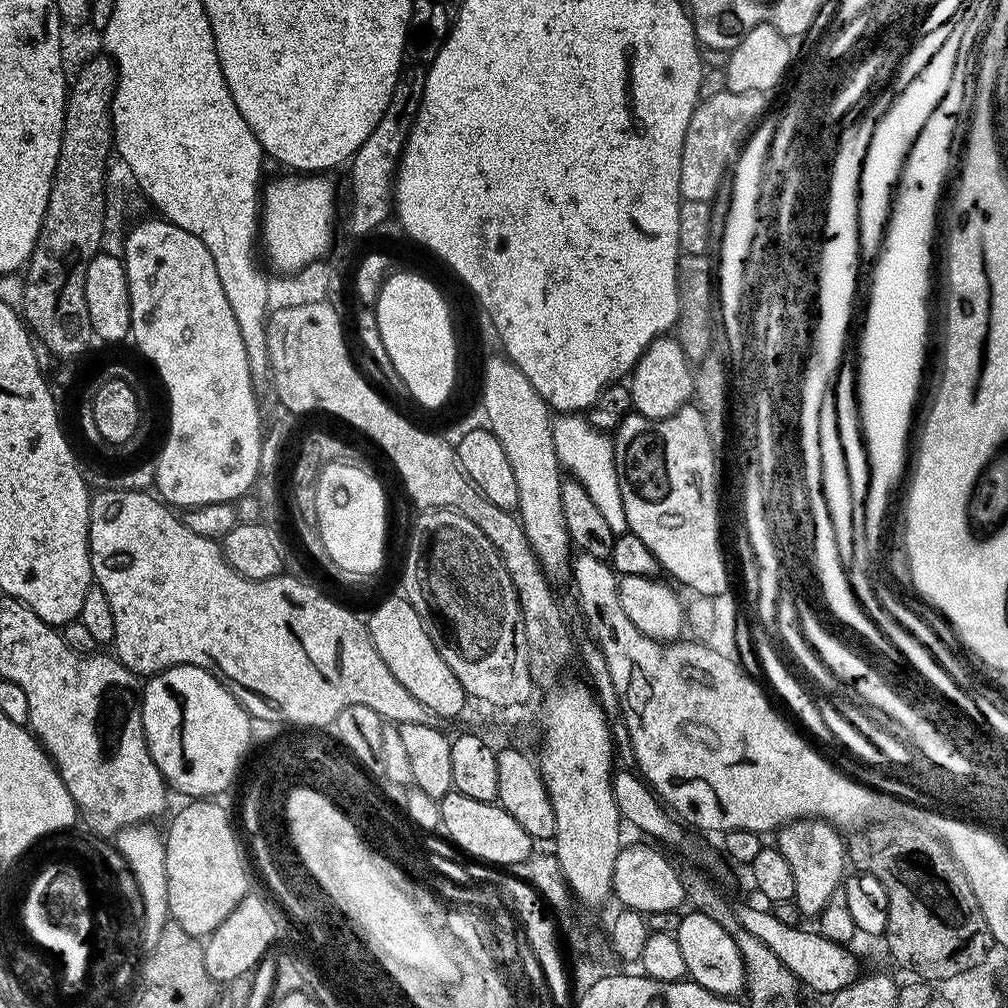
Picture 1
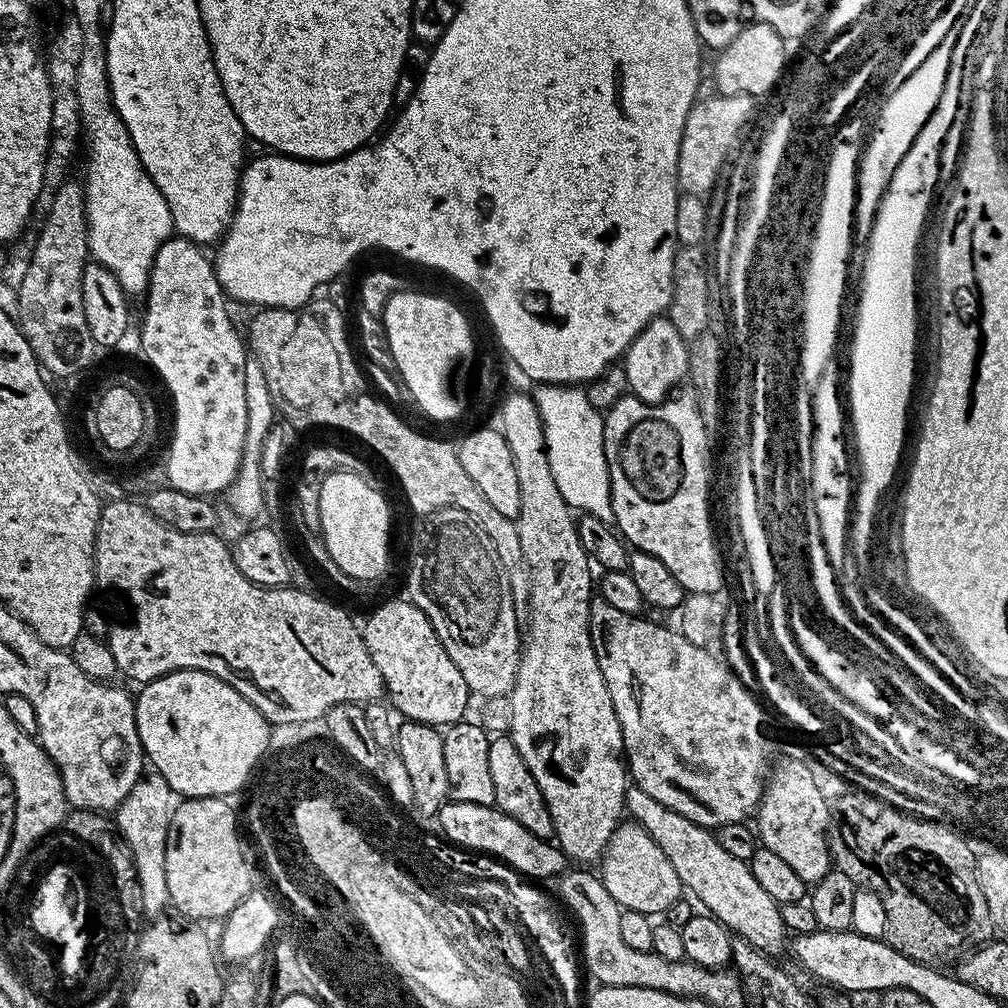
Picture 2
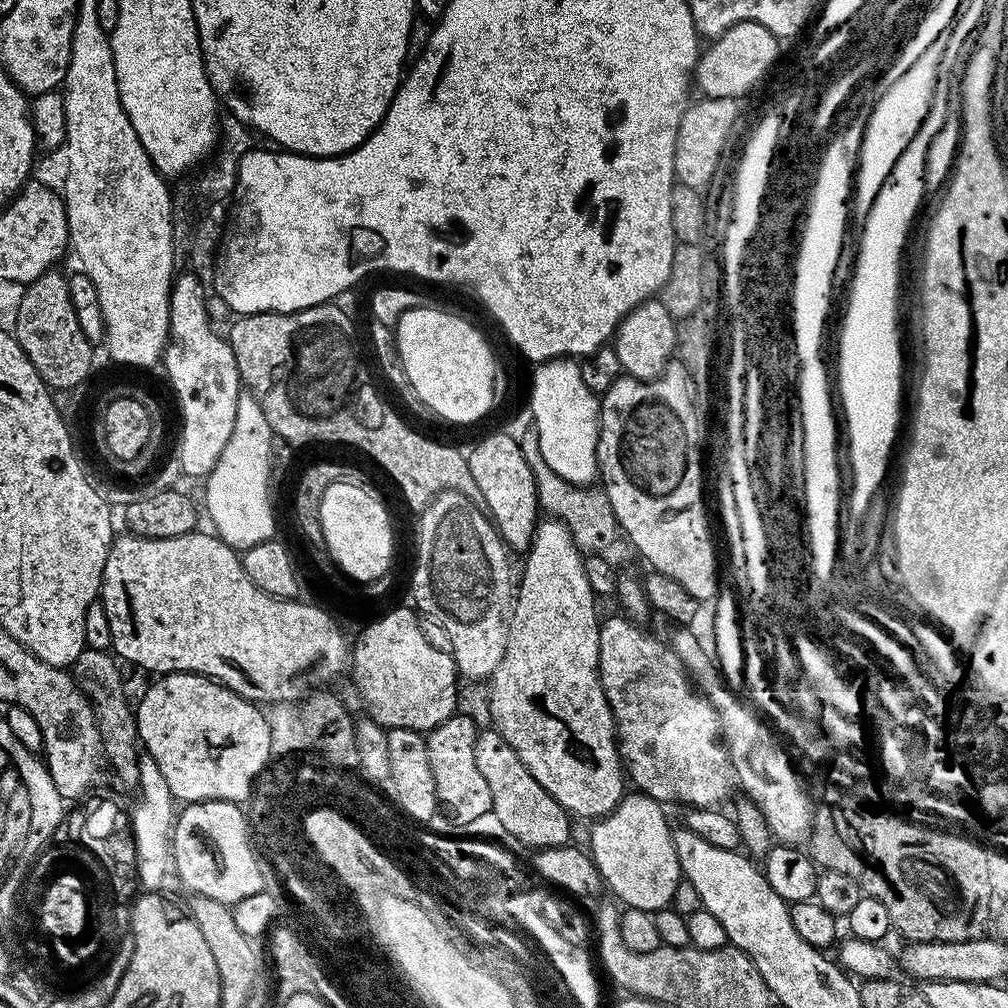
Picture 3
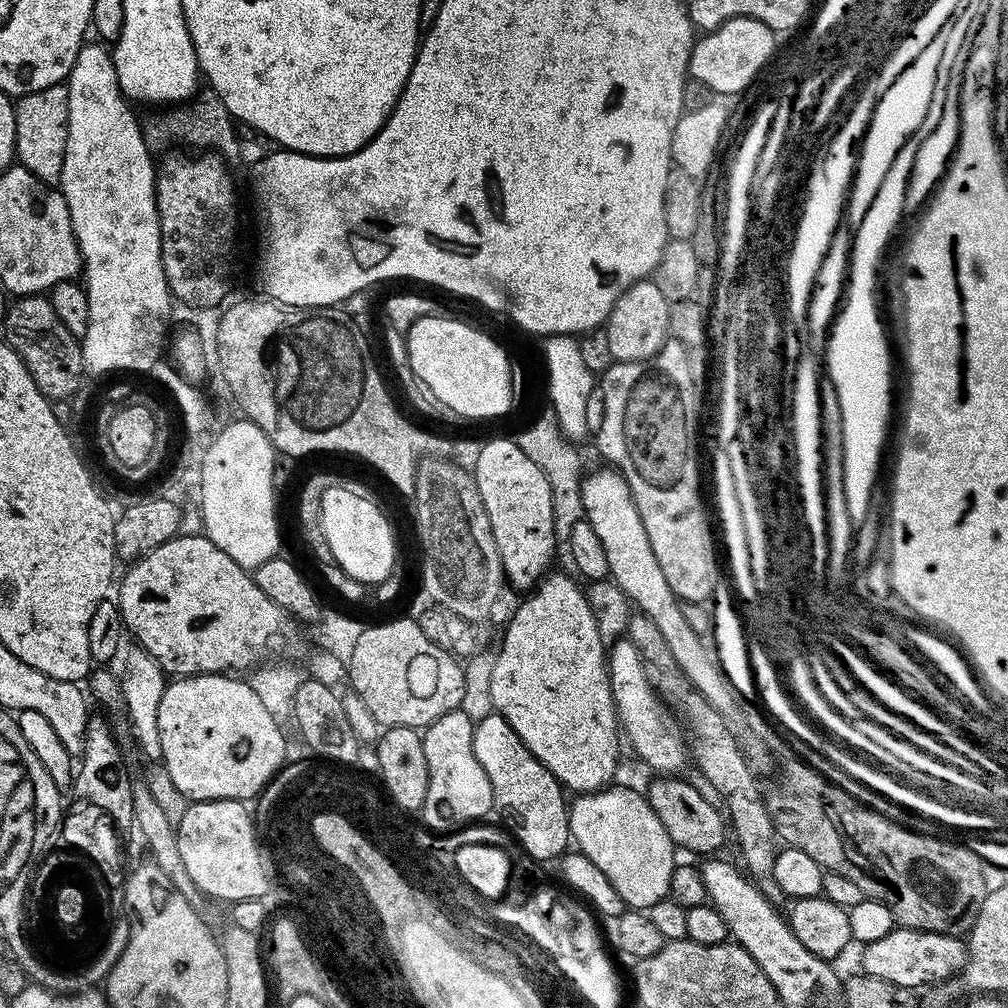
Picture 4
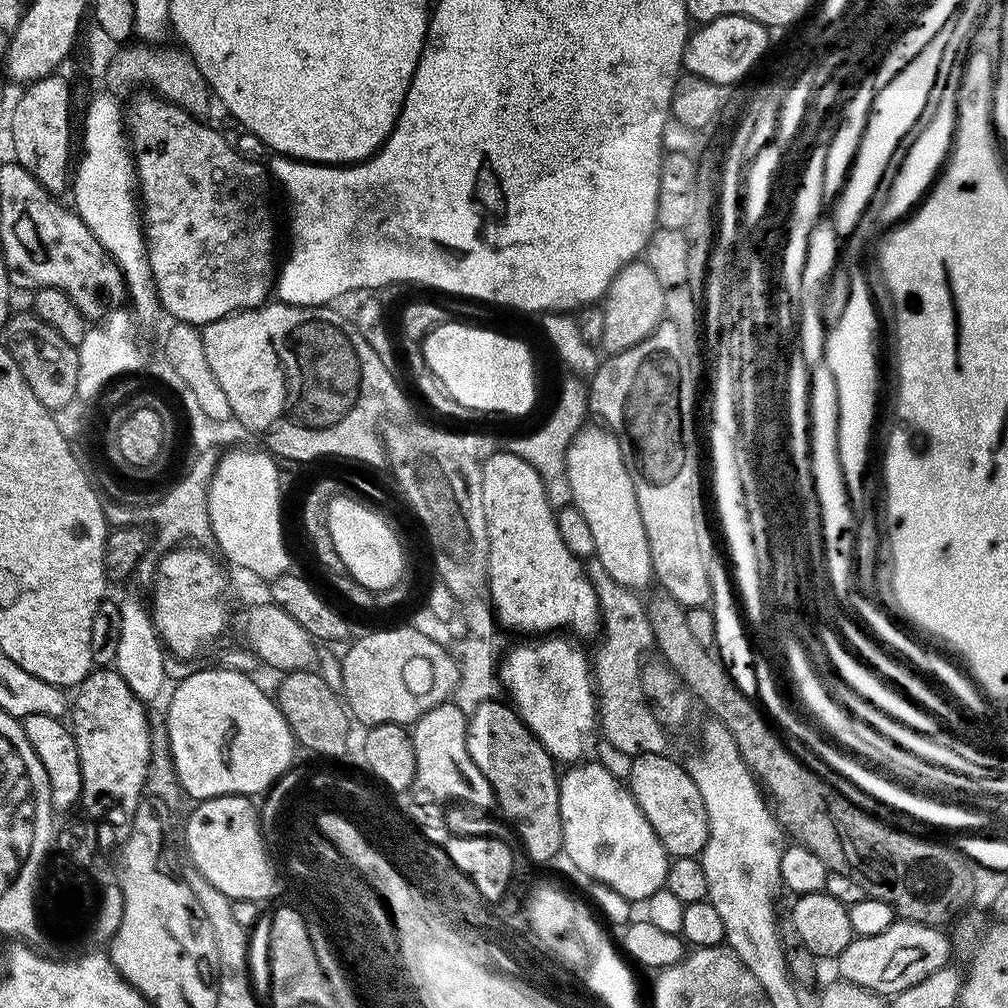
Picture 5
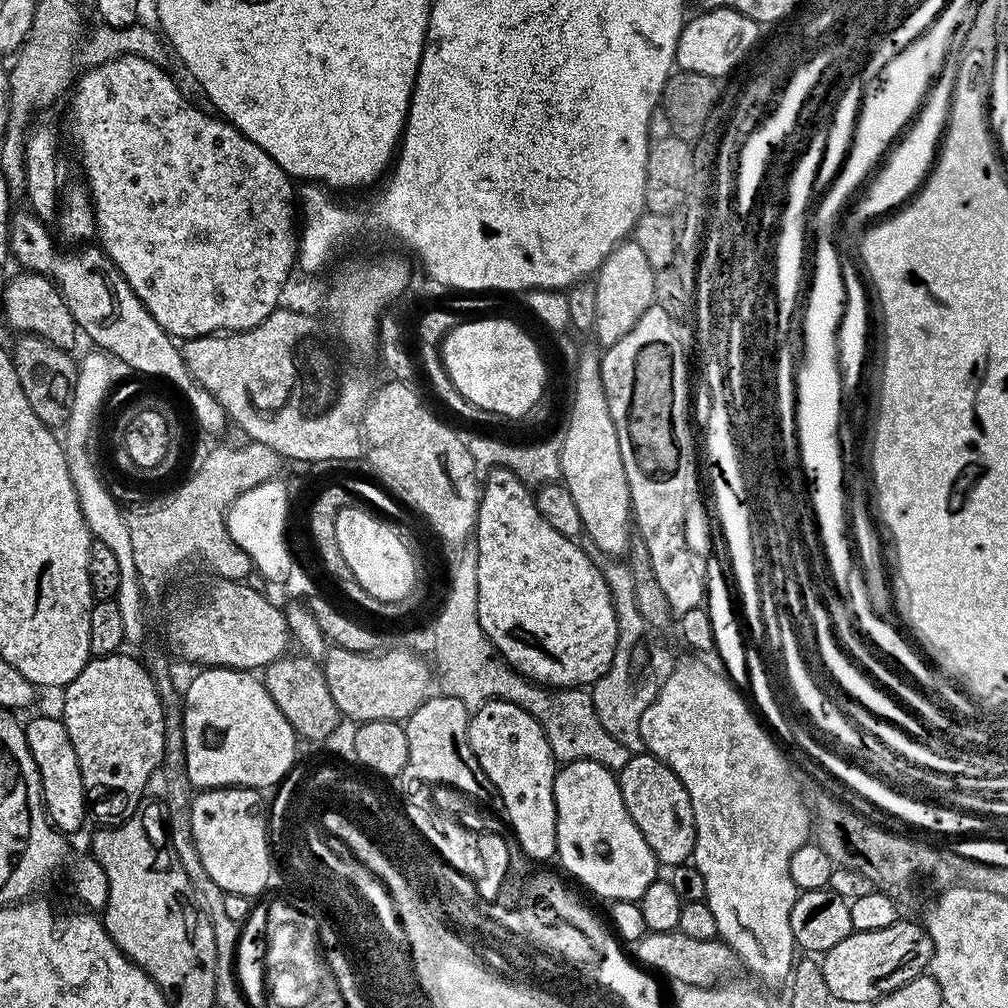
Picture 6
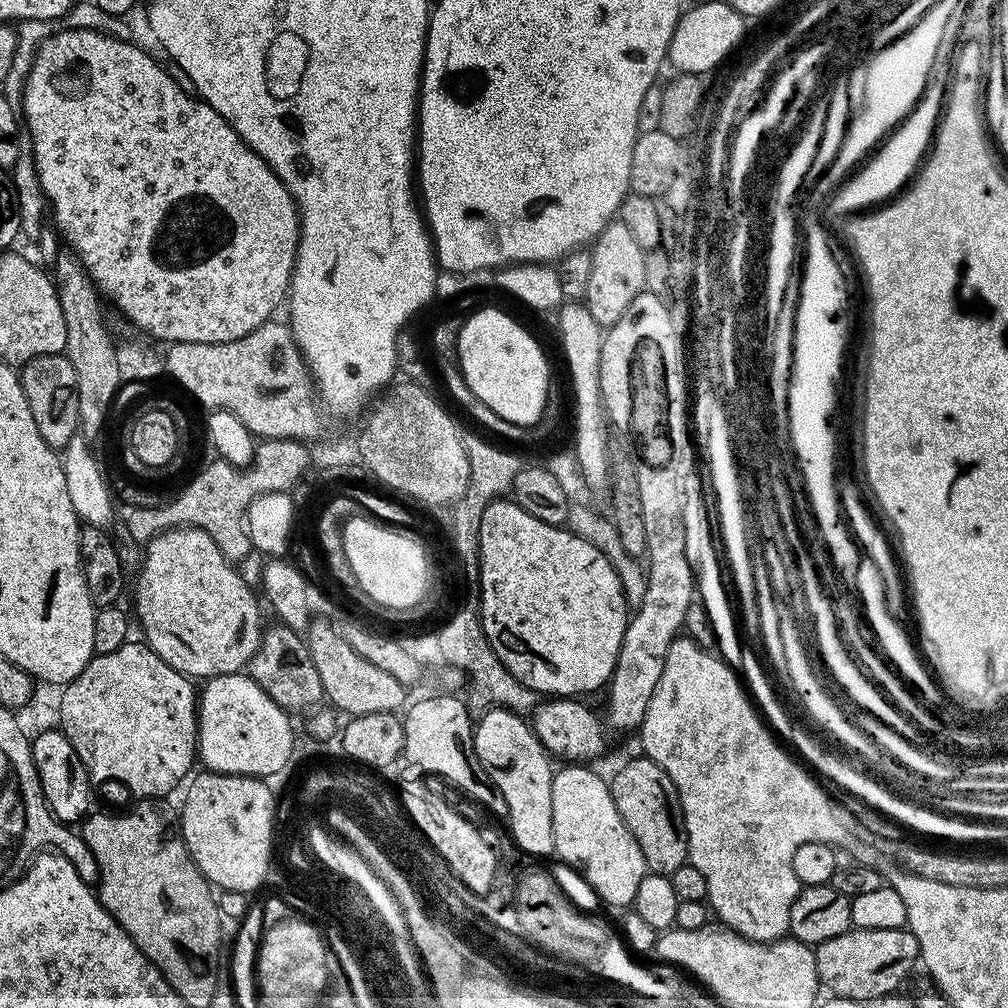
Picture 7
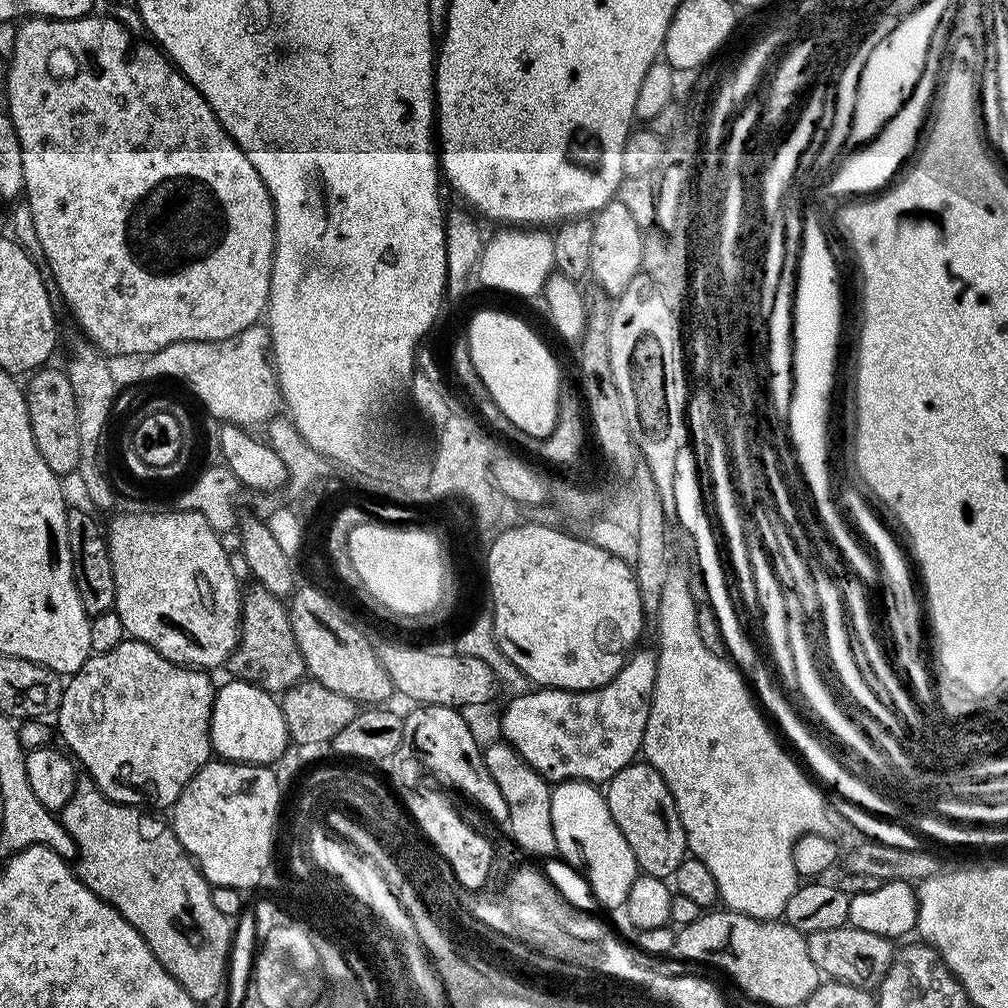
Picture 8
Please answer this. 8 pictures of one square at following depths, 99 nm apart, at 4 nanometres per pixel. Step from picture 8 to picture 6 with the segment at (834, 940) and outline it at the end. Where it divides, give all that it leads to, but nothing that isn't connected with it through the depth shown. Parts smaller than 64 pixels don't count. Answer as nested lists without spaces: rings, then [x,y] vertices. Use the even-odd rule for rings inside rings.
[[[900,918],[886,930],[852,931],[842,942],[823,953],[819,966],[833,1001],[868,1006],[904,983],[925,975],[931,962],[932,939],[928,929],[923,923],[911,924]]]

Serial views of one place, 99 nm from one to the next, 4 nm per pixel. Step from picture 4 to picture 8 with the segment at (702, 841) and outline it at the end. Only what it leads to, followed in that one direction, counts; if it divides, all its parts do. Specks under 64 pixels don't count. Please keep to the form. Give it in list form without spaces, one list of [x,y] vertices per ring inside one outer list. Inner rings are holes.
[[[647,762],[627,764],[608,781],[606,799],[610,818],[614,818],[618,830],[622,830],[622,838],[626,838],[630,850],[634,850],[637,869],[643,875],[668,880],[674,870],[682,866],[689,850],[682,818],[678,818],[678,806],[674,806],[670,786],[666,786],[662,774]]]

